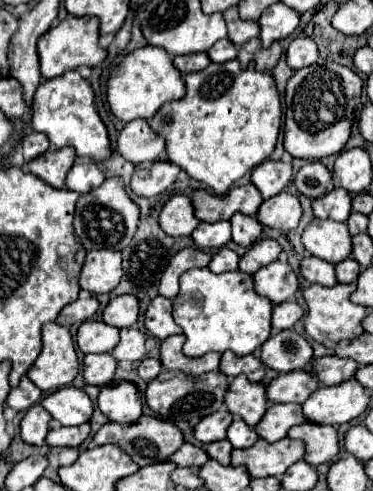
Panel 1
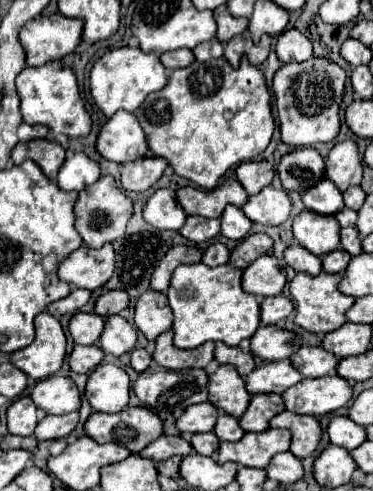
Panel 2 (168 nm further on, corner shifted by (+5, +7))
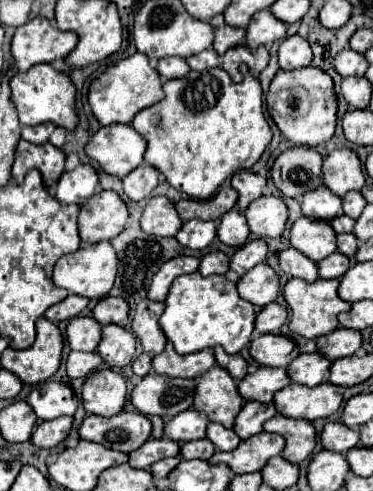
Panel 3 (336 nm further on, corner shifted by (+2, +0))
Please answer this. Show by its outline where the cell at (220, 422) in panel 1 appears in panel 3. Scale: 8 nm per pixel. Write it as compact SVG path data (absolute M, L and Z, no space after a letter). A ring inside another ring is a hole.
M195 409L181 411L181 415L175 415L173 419L169 419L165 423L163 435L171 441L177 441L177 443L203 439L207 423L209 423L209 419L205 415L201 415L199 411L195 411Z

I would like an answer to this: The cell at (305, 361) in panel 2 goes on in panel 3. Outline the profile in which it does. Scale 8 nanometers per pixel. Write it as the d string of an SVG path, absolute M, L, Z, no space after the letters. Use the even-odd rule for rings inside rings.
M303 353L289 363L287 375L293 383L315 387L327 381L329 367L331 367L331 361L325 359L321 353Z

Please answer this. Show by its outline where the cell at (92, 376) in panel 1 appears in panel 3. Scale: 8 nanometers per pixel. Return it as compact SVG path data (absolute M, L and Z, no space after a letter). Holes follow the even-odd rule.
M71 351L67 357L67 375L71 379L87 377L91 371L95 371L101 365L101 357L97 353L79 353Z

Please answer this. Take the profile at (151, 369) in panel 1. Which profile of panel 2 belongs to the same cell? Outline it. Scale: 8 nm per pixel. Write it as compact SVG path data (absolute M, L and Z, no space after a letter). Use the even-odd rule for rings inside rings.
M134 350L132 352L132 360L130 360L130 366L136 370L136 372L144 372L152 362L152 354L148 350Z

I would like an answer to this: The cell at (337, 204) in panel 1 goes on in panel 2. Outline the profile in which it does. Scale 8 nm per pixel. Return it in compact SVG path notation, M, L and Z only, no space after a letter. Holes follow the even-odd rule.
M328 178L318 182L314 188L308 188L302 194L302 202L308 210L312 210L316 214L328 214L328 216L332 216L334 212L340 212L344 208L342 192Z

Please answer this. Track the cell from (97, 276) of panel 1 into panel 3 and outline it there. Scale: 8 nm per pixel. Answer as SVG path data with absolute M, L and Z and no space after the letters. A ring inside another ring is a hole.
M105 241L105 243L95 243L95 247L83 245L75 253L63 255L53 269L53 283L57 287L67 289L69 293L83 295L89 299L101 299L111 291L115 283L115 275L117 275L117 257L115 257L113 245Z

